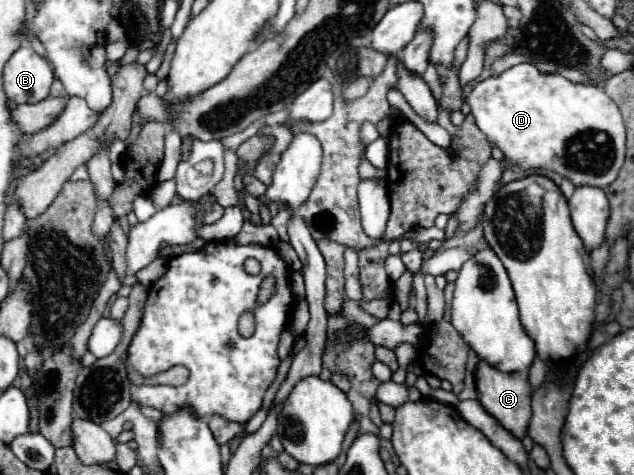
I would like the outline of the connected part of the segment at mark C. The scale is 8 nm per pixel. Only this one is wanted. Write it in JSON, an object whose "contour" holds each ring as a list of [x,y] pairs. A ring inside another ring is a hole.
{"contour":[[[480,360],[478,368],[476,368],[476,390],[478,390],[478,400],[482,402],[482,406],[506,428],[510,430],[516,438],[522,438],[528,430],[528,422],[530,422],[530,398],[532,398],[532,386],[528,382],[526,376],[522,374],[508,374],[502,370],[496,370],[494,366],[490,366],[488,362]]]}

